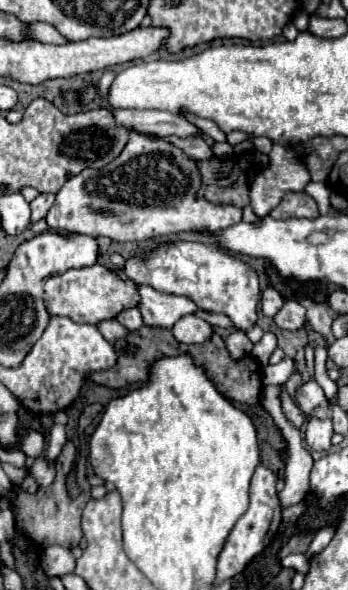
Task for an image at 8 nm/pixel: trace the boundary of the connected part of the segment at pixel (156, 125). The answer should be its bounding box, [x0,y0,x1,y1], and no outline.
[114,110,200,138]

